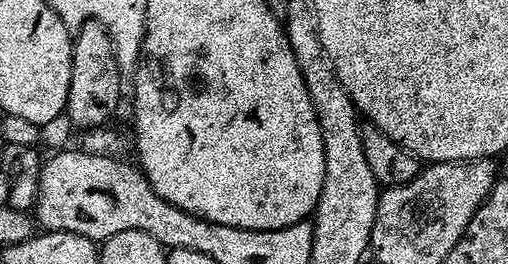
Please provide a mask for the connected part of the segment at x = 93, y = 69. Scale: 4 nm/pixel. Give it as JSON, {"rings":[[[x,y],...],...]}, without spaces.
{"rings":[[[88,22],[74,33],[71,46],[71,77],[66,115],[76,129],[90,130],[108,123],[119,108],[119,95],[123,92],[124,77],[117,66],[111,36],[101,24]]]}

